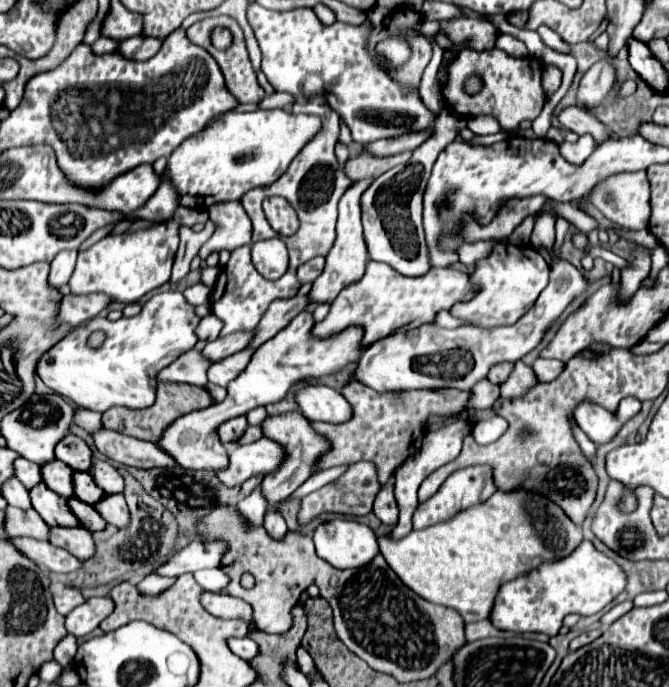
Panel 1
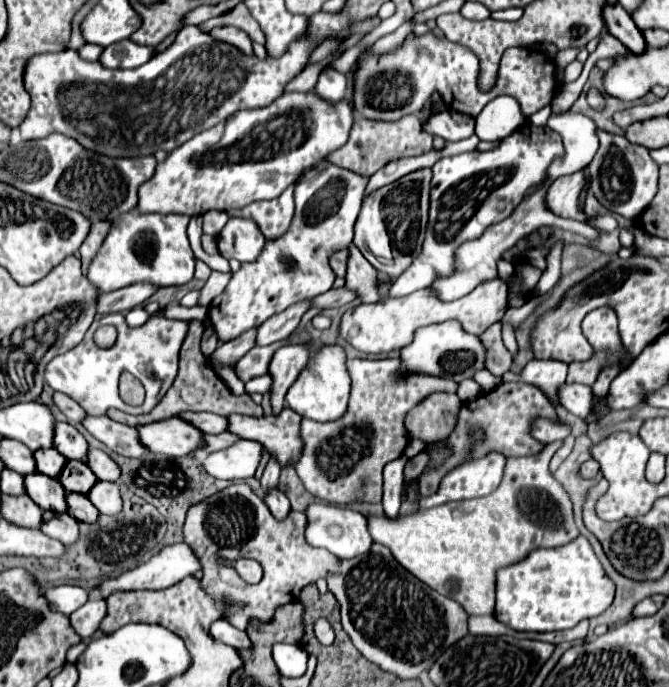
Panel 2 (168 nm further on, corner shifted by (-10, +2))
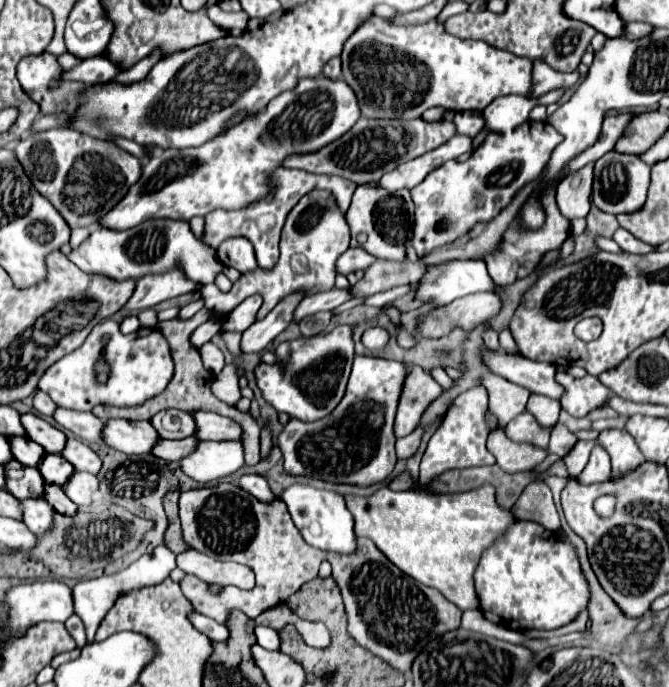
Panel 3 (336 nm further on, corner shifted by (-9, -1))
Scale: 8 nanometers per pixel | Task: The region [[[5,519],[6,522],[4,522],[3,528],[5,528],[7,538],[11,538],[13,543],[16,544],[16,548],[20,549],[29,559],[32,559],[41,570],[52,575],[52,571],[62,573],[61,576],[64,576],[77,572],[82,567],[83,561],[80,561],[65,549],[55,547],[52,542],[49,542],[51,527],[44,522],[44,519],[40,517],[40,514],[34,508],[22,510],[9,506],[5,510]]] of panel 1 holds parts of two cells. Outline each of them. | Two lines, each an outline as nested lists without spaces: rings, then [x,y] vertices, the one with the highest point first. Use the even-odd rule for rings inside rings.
[[[9,506],[5,510],[3,528],[7,538],[32,538],[37,541],[49,541],[51,527],[44,522],[34,508],[22,510]]]
[[[11,538],[16,548],[20,549],[32,559],[41,570],[53,575],[62,573],[61,576],[77,572],[83,564],[83,561],[74,557],[60,547],[55,547],[49,541],[37,541],[32,538]]]

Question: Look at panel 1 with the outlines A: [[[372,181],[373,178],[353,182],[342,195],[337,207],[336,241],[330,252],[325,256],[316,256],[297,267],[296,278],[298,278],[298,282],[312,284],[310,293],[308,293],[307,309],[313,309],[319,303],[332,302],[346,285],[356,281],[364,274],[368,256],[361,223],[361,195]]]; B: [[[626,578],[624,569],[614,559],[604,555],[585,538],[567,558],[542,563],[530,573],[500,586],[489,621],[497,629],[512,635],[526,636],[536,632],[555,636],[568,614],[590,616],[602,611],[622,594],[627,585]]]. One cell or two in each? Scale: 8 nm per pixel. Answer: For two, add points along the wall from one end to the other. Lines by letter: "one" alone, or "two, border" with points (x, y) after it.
A: two, border (325, 256), (321, 271), (311, 283)
B: one

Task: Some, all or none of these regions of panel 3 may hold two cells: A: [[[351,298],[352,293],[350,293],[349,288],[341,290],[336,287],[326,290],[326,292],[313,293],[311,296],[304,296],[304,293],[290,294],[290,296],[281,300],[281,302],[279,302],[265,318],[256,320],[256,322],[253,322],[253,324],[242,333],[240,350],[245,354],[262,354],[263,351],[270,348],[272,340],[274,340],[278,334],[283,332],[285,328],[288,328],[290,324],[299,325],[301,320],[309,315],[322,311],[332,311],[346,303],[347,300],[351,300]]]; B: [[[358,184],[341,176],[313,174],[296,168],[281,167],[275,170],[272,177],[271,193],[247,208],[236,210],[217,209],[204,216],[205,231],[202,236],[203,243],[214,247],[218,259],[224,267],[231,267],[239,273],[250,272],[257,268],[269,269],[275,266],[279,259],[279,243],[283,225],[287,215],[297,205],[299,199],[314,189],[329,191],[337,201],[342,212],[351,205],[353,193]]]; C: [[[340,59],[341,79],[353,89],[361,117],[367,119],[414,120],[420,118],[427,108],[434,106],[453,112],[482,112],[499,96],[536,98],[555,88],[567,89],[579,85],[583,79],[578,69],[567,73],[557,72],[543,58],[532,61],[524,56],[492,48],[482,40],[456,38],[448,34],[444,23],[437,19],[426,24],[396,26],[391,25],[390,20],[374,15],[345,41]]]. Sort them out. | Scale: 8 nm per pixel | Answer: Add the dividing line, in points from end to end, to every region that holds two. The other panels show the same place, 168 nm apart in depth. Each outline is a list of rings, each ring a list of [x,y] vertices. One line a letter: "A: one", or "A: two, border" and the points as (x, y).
A: two, border (304, 296), (292, 312), (290, 323)
B: two, border (215, 248), (229, 236), (242, 235), (252, 244), (258, 267)
C: two, border (533, 61), (532, 79), (530, 96)

